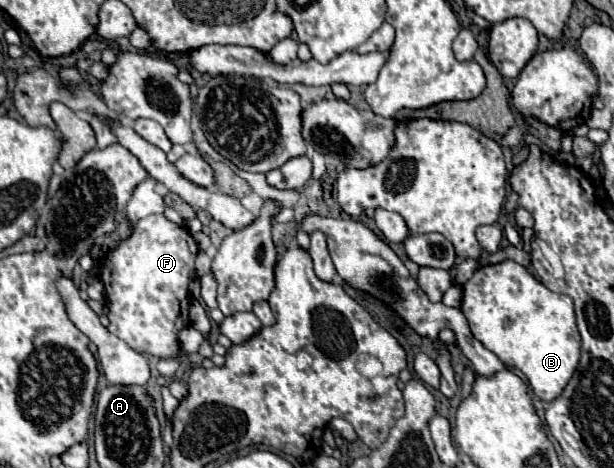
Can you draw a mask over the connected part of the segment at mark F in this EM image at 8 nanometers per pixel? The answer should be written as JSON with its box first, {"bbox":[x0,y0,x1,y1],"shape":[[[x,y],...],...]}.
{"bbox":[100,215,197,357],"shape":[[[149,215],[131,227],[135,233],[105,257],[100,269],[100,280],[105,285],[105,295],[109,301],[109,331],[113,335],[121,335],[121,339],[139,353],[177,357],[177,335],[185,325],[189,325],[189,281],[195,277],[197,243],[185,227],[171,223],[165,215]]]}

